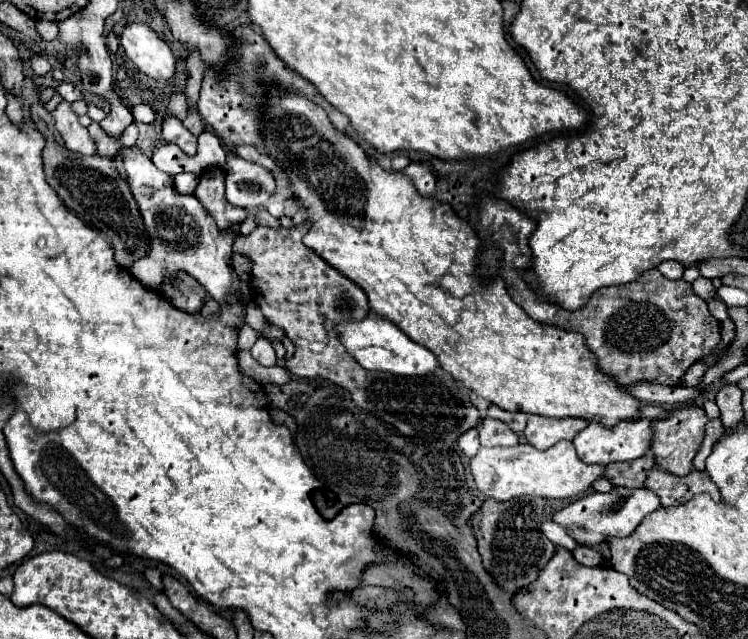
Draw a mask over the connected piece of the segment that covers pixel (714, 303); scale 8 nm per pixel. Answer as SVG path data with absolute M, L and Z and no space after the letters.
M709 298L707 300L707 308L709 312L719 320L719 322L725 322L729 316L727 316L727 306L719 300L719 298Z

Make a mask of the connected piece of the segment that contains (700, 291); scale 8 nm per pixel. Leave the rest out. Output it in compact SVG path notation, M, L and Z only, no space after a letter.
M699 276L699 278L693 282L693 290L695 290L695 294L701 296L703 300L707 300L709 294L713 294L713 296L717 294L715 288L713 288L713 284L711 284L711 280L707 280L707 278L703 278L703 276Z

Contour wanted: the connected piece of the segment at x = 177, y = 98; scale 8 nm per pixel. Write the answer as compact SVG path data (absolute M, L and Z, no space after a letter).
M177 90L171 92L171 98L167 100L167 114L173 114L173 116L177 116L181 120L185 118L187 104L185 104L185 96L181 92L177 92Z

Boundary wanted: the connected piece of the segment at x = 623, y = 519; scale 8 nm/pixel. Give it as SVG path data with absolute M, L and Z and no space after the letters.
M613 488L609 494L595 492L591 496L575 500L567 508L557 510L553 514L553 520L557 524L565 526L569 530L569 534L575 538L575 542L593 546L593 544L603 542L607 536L629 536L641 524L641 520L647 514L651 514L653 510L657 510L659 506L661 506L659 496L647 488L639 488L639 490Z

